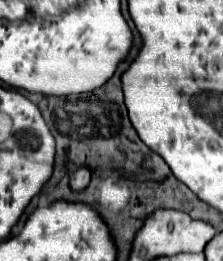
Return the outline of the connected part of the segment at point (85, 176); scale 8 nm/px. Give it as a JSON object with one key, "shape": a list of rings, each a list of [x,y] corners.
{"shape":[[[80,166],[80,168],[76,168],[74,172],[72,172],[72,176],[70,176],[70,186],[74,188],[74,190],[82,190],[82,188],[86,188],[88,186],[88,182],[90,182],[90,168],[88,166]]]}

